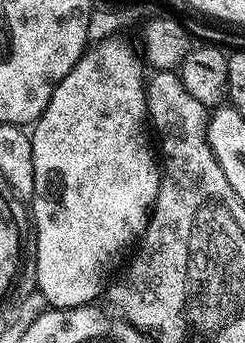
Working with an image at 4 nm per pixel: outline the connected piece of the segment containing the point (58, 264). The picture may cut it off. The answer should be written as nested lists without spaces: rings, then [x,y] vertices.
[[[102,39],[91,44],[83,53],[82,58],[64,75],[64,79],[52,91],[52,99],[48,99],[48,107],[38,116],[38,120],[32,126],[32,167],[34,168],[34,200],[29,202],[28,209],[34,212],[32,224],[36,244],[33,246],[36,251],[36,275],[38,276],[37,290],[42,292],[48,306],[56,309],[75,309],[81,305],[88,305],[97,302],[110,272],[118,265],[122,252],[133,246],[146,232],[146,224],[150,221],[150,215],[154,207],[154,200],[158,198],[158,188],[162,182],[160,172],[160,161],[156,156],[156,149],[150,146],[146,138],[146,125],[148,129],[148,114],[146,112],[146,83],[147,74],[142,74],[143,58],[139,50],[129,45],[126,41],[114,41],[116,39]]]

